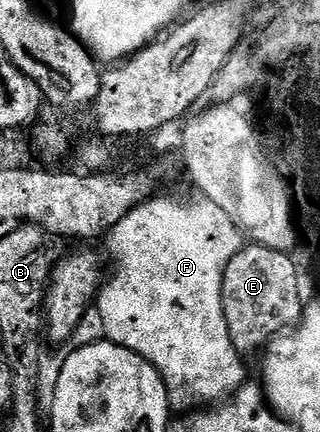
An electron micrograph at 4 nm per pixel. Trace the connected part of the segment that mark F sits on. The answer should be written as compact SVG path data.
M154 196L149 201L137 206L115 228L109 231L107 243L109 242L109 258L113 261L113 275L108 275L107 281L102 285L96 299L95 308L103 316L103 328L105 329L105 338L114 342L117 346L127 348L143 360L147 360L159 372L163 384L169 393L169 404L177 412L193 412L198 408L208 407L210 404L220 403L222 400L230 397L233 391L237 390L247 378L245 375L245 366L242 355L237 353L237 349L231 344L231 336L227 332L227 320L223 312L223 276L231 256L235 256L241 250L243 245L243 235L239 228L231 222L226 212L223 212L218 205L213 204L209 198L196 196L190 202L180 202L177 198L160 198Z

